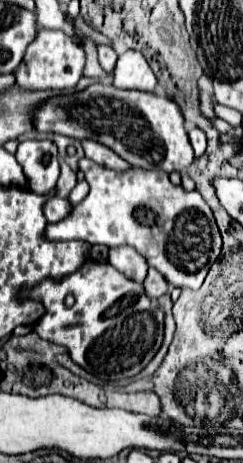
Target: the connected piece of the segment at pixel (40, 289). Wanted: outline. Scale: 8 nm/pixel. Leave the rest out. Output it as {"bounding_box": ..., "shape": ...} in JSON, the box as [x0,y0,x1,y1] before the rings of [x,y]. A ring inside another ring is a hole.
{"bounding_box":[29,260,163,380],"shape":[[[87,260],[81,270],[61,282],[43,280],[29,298],[45,306],[45,314],[33,330],[43,340],[65,346],[75,364],[101,380],[123,380],[139,374],[163,342],[161,308],[151,302],[141,284],[125,278],[111,264],[97,266],[97,262]],[[67,294],[75,296],[71,308],[65,306]]]}

